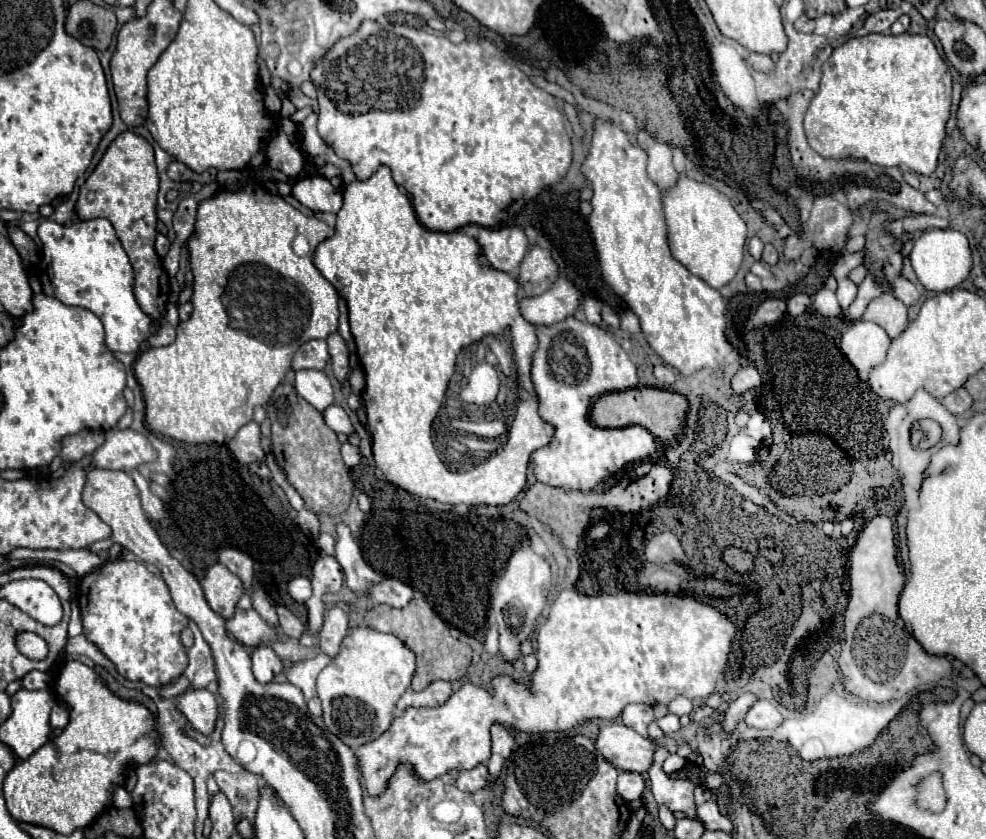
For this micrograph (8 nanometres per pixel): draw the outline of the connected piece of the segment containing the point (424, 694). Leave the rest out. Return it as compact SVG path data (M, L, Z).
M436 680L436 682L432 682L426 690L422 690L422 692L406 690L406 692L400 696L396 708L398 708L398 710L406 710L408 706L440 706L440 704L444 704L444 702L450 698L452 692L454 692L454 690L452 690L452 684L450 684L450 682L446 682L446 680Z

